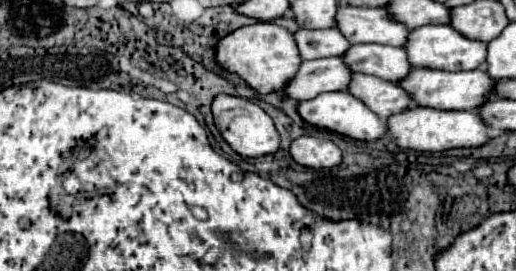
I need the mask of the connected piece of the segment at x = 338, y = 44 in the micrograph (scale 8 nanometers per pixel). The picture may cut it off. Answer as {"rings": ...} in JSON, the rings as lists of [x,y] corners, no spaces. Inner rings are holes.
{"rings":[[[299,28],[293,36],[299,48],[301,60],[341,56],[351,46],[351,42],[337,28],[325,28],[325,30]]]}

